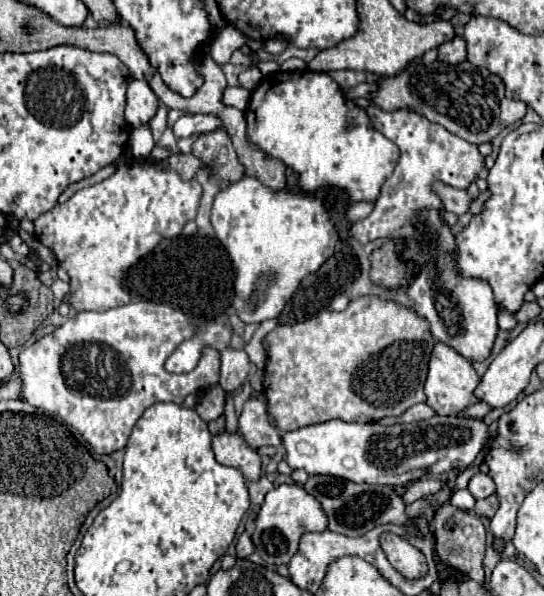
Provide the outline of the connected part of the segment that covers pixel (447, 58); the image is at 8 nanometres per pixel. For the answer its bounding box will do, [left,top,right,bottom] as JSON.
[438,36,466,64]

